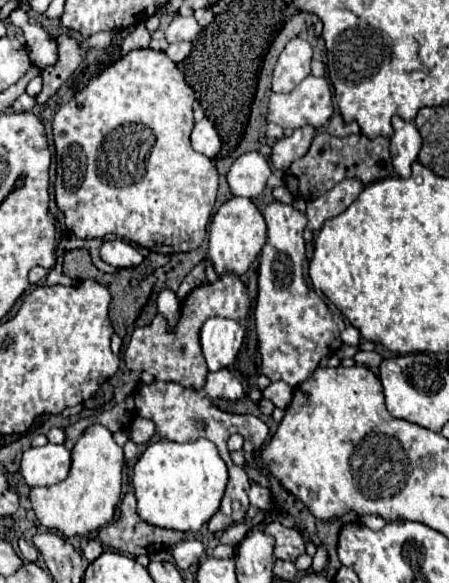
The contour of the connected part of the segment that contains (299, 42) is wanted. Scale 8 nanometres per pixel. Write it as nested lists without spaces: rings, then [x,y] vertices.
[[[291,38],[273,70],[273,92],[291,92],[295,84],[311,74],[311,46],[303,38]]]

